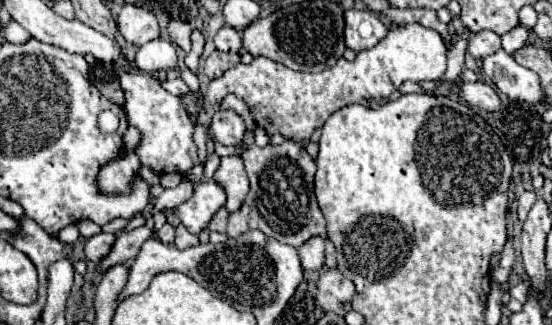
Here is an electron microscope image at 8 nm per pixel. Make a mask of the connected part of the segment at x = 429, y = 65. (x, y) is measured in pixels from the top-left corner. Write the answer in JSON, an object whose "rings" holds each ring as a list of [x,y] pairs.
{"rings":[[[418,23],[406,27],[390,25],[390,33],[378,41],[378,45],[360,51],[354,61],[340,57],[330,69],[302,73],[268,57],[254,57],[250,65],[240,63],[228,69],[220,79],[210,81],[206,97],[212,105],[218,105],[228,93],[234,93],[248,105],[250,117],[268,135],[278,131],[284,139],[306,143],[314,129],[322,127],[334,111],[346,105],[380,105],[404,81],[440,81],[446,73],[446,53],[446,43],[436,31]]]}

